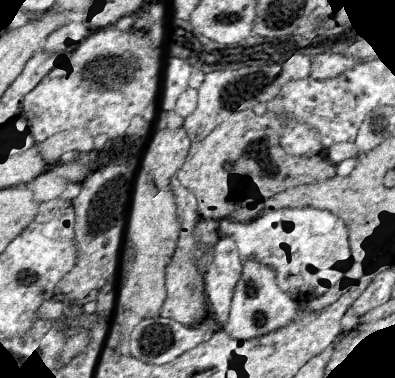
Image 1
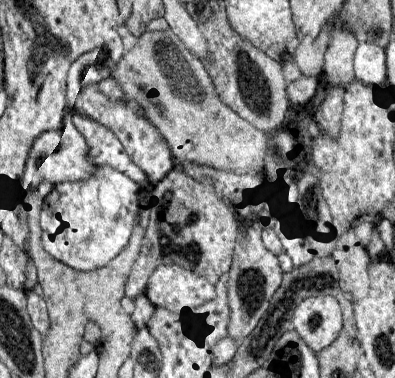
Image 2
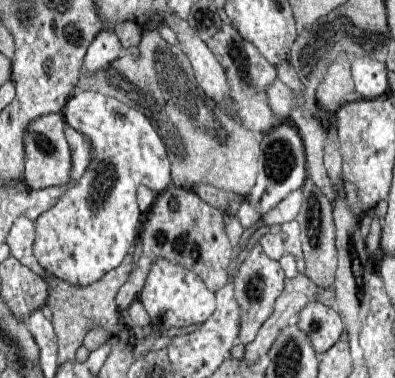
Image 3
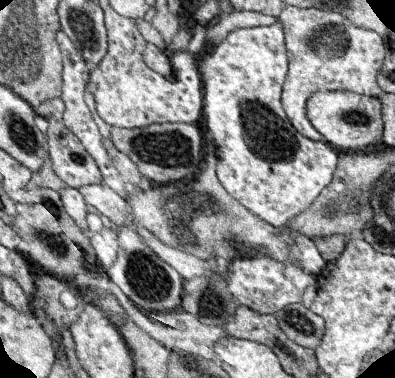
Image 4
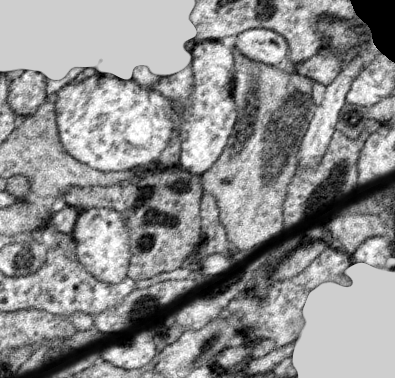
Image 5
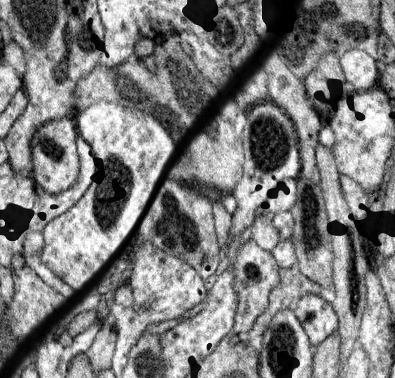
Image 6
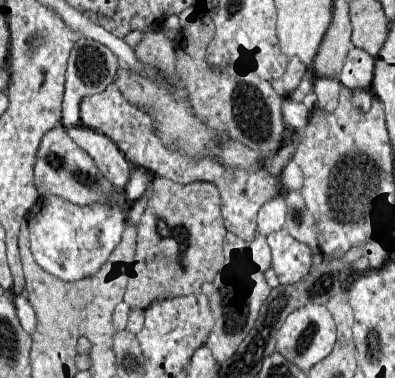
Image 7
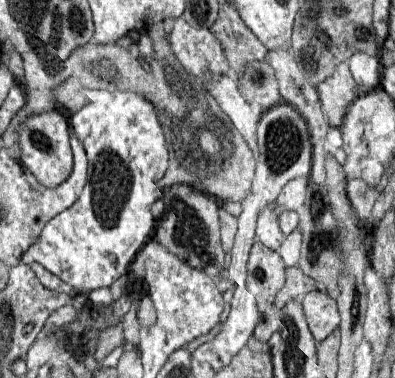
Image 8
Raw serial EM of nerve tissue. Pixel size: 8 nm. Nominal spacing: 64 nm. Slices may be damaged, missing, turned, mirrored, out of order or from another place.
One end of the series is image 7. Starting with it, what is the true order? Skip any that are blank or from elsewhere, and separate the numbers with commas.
7, 1, 2, 5, 3, 6, 8, 4

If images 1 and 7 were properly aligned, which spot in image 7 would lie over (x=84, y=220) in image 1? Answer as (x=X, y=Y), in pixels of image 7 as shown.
(x=253, y=78)

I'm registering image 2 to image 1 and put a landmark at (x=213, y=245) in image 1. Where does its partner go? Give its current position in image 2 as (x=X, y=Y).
(x=138, y=159)

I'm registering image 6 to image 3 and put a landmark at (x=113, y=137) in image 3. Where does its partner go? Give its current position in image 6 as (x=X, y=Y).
(x=124, y=146)

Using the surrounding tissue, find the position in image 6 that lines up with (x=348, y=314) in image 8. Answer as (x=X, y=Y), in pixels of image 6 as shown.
(x=347, y=315)

